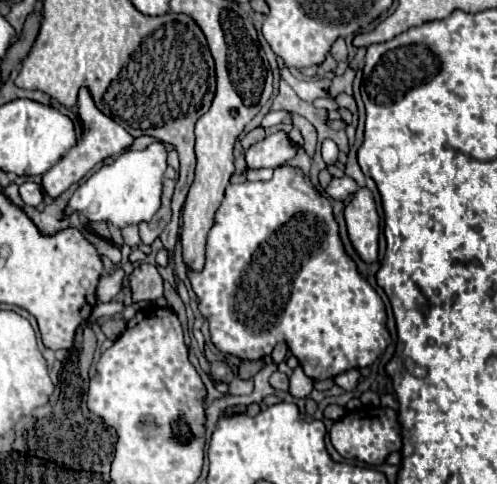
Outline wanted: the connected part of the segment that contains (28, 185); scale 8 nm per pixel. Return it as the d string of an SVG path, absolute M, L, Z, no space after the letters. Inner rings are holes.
M24 182L24 184L20 186L20 198L22 198L24 204L28 204L28 206L38 206L38 204L44 200L40 184L36 184L36 182Z

